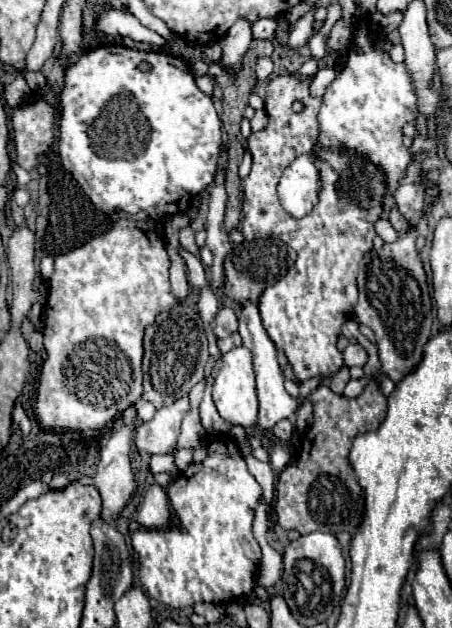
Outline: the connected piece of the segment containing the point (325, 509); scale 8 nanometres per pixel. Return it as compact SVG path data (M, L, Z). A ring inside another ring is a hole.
M375 379L375 385L371 385L371 389L367 387L355 399L337 395L321 383L309 400L313 405L313 421L304 434L303 449L297 461L289 463L279 475L275 493L277 521L283 529L297 529L301 535L313 531L355 533L365 513L365 499L349 465L349 449L357 435L375 431L381 425L387 413L387 397L381 393L379 381Z

